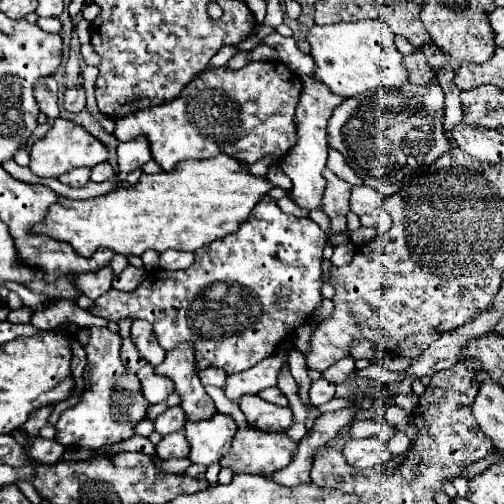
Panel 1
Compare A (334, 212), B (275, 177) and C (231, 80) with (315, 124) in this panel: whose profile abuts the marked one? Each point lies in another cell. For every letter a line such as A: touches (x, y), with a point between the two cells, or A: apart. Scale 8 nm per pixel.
A: touches (325, 187)
B: touches (286, 174)
C: touches (293, 119)

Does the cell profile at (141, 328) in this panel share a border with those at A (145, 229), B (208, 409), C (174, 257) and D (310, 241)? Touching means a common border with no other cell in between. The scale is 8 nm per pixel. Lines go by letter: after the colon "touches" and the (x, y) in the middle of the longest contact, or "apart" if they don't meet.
A: apart
B: touches (162, 360)
C: apart
D: touches (153, 331)

